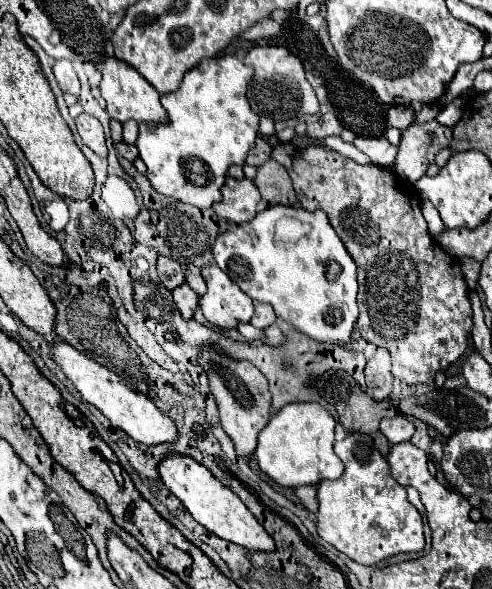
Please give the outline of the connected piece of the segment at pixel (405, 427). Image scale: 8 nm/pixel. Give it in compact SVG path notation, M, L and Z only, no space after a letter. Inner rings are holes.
M394 416L380 422L380 432L388 438L390 444L398 444L410 440L410 436L414 434L414 424L404 416Z

